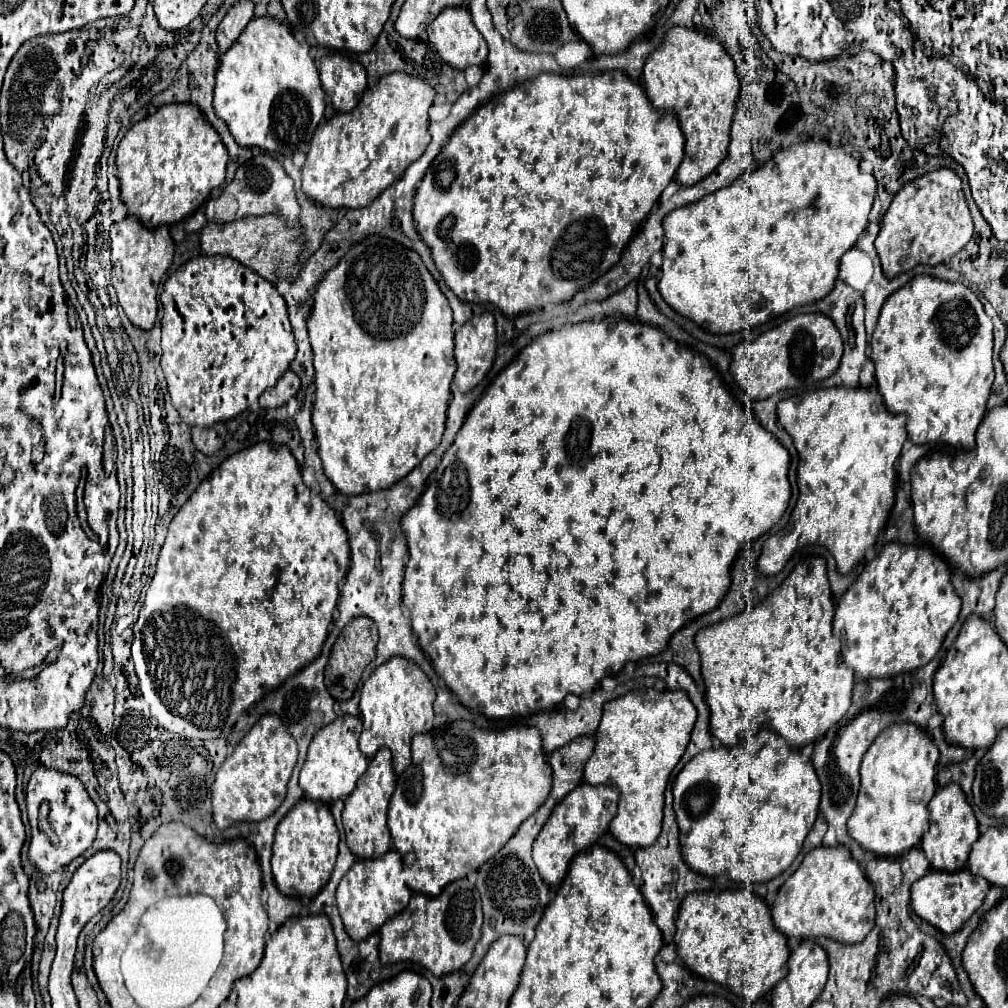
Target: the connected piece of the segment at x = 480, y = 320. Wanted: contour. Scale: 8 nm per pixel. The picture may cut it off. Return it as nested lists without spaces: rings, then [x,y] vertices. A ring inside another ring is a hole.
[[[491,312],[473,316],[455,334],[455,386],[459,392],[473,390],[491,370],[497,350],[495,318]]]

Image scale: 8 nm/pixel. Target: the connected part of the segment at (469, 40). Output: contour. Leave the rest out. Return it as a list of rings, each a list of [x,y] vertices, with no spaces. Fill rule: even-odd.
[[[445,8],[429,26],[427,26],[427,38],[429,44],[441,54],[441,58],[457,68],[457,70],[465,70],[467,66],[483,66],[487,60],[487,42],[485,38],[481,38],[481,32],[475,28],[471,14],[465,8]]]

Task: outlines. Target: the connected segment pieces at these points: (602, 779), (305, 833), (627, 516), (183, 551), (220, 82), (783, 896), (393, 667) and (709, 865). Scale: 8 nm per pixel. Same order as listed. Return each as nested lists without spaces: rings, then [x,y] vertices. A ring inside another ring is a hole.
[[[683,690],[629,692],[603,706],[597,744],[585,766],[585,782],[607,784],[619,792],[617,816],[609,828],[619,842],[631,848],[651,846],[661,834],[667,778],[689,744],[695,716],[697,710]]]
[[[303,798],[279,822],[273,842],[273,878],[277,890],[291,898],[313,898],[329,882],[337,860],[339,832],[327,804]]]
[[[603,318],[601,322],[581,322],[581,324],[563,326],[561,330],[545,332],[545,334],[537,336],[529,346],[525,346],[519,352],[519,356],[507,368],[503,368],[499,376],[496,376],[491,386],[487,388],[485,394],[477,400],[473,410],[467,414],[463,428],[457,432],[455,442],[447,448],[437,474],[431,476],[425,492],[421,494],[417,504],[405,514],[405,518],[401,522],[403,530],[407,534],[407,544],[409,544],[409,562],[405,568],[405,580],[403,580],[403,604],[411,612],[411,626],[413,626],[413,632],[417,634],[419,646],[431,658],[435,672],[447,682],[449,690],[457,696],[457,700],[465,708],[483,712],[485,716],[495,716],[495,718],[499,718],[499,716],[525,716],[525,714],[505,714],[505,710],[511,712],[511,710],[521,710],[527,706],[527,714],[533,714],[533,712],[551,710],[551,708],[559,706],[567,694],[581,696],[581,692],[593,690],[605,676],[617,674],[627,662],[655,656],[661,650],[665,650],[669,638],[681,626],[685,626],[687,622],[695,620],[701,614],[711,612],[725,598],[731,585],[730,570],[741,546],[749,540],[759,538],[763,532],[767,532],[783,516],[783,512],[789,506],[791,484],[787,478],[787,470],[789,470],[789,452],[777,442],[777,438],[773,438],[773,434],[769,434],[761,424],[751,420],[743,407],[731,398],[731,394],[721,384],[719,374],[713,370],[711,362],[707,360],[707,356],[695,354],[687,346],[683,346],[675,340],[669,340],[669,336],[663,334],[659,328],[643,324],[643,322],[633,322],[627,318]]]
[[[259,442],[251,448],[235,452],[229,456],[197,490],[191,494],[189,502],[173,516],[165,544],[159,552],[153,580],[145,594],[145,606],[139,612],[139,620],[133,626],[133,662],[135,674],[139,678],[139,688],[147,700],[151,714],[161,722],[169,732],[175,732],[189,740],[213,740],[227,736],[243,712],[261,700],[265,692],[281,686],[289,676],[307,666],[317,658],[321,646],[327,638],[327,628],[333,620],[333,610],[339,598],[339,580],[345,578],[349,568],[349,536],[339,522],[335,510],[321,498],[311,496],[311,490],[303,484],[297,460],[285,446],[273,446],[269,442]]]
[[[253,18],[241,38],[219,58],[215,82],[215,114],[227,124],[239,146],[257,146],[267,152],[295,154],[307,152],[311,136],[325,112],[325,92],[321,90],[317,66],[309,54],[309,44],[297,40],[289,28],[273,18]]]
[[[843,846],[811,850],[795,874],[781,886],[773,902],[773,922],[789,938],[825,936],[841,944],[861,942],[875,926],[875,892],[861,872],[859,862]]]
[[[389,658],[371,672],[361,690],[361,720],[363,734],[359,738],[361,752],[369,758],[377,754],[379,748],[389,748],[393,754],[395,772],[401,774],[411,764],[411,740],[415,734],[425,734],[433,728],[433,700],[435,688],[425,672],[411,660]]]
[[[761,730],[759,734],[755,734],[749,742],[733,746],[733,748],[713,748],[713,750],[705,750],[697,756],[693,756],[685,768],[675,776],[673,780],[673,810],[677,816],[677,824],[679,824],[679,844],[681,844],[681,856],[685,860],[685,864],[703,876],[727,876],[729,880],[735,882],[767,882],[775,876],[779,876],[781,872],[785,872],[791,862],[797,858],[797,854],[801,852],[803,840],[809,834],[809,830],[813,828],[813,822],[817,818],[819,812],[819,794],[821,794],[821,784],[819,778],[815,774],[815,768],[811,764],[811,760],[807,760],[799,750],[793,750],[777,732],[771,730]]]

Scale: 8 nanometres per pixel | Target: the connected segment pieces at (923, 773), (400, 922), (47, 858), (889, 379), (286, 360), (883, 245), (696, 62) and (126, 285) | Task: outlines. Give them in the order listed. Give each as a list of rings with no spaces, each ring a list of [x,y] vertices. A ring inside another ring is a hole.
[[[893,724],[885,728],[875,742],[869,746],[869,750],[863,756],[861,762],[861,790],[857,796],[857,806],[853,810],[853,816],[847,822],[849,836],[865,850],[877,854],[877,856],[901,856],[907,850],[911,850],[927,832],[929,826],[929,802],[937,790],[935,774],[937,774],[937,760],[939,750],[933,744],[933,740],[927,736],[925,730],[913,724]]]
[[[455,880],[439,896],[413,894],[409,906],[385,922],[379,930],[379,958],[383,964],[393,964],[401,960],[411,960],[423,964],[435,976],[445,976],[463,968],[473,956],[475,944],[481,938],[481,898],[477,888],[467,880]]]
[[[41,764],[41,766],[39,766],[39,768],[37,768],[37,770],[35,770],[35,772],[33,772],[33,776],[31,776],[31,778],[29,778],[29,784],[27,784],[27,786],[25,788],[25,792],[26,792],[26,805],[27,805],[28,820],[29,820],[30,826],[33,828],[33,830],[31,830],[31,836],[33,836],[33,838],[31,838],[31,846],[29,846],[29,858],[31,858],[31,862],[33,862],[33,864],[35,864],[35,868],[37,868],[37,870],[41,870],[41,872],[43,872],[43,874],[51,874],[51,872],[55,872],[55,870],[59,870],[59,868],[63,868],[63,866],[67,866],[67,864],[69,864],[69,862],[71,862],[71,860],[73,860],[73,858],[77,858],[77,856],[79,856],[79,854],[83,854],[83,852],[85,852],[85,850],[87,850],[87,848],[89,848],[89,846],[91,846],[91,842],[93,842],[93,840],[95,840],[95,834],[97,834],[97,826],[99,826],[99,820],[97,820],[97,806],[95,806],[95,804],[93,802],[93,798],[91,798],[91,796],[89,796],[89,792],[87,792],[87,788],[85,788],[85,784],[83,784],[83,782],[81,782],[81,780],[79,780],[79,778],[77,778],[77,776],[73,776],[73,774],[67,774],[67,772],[59,772],[59,770],[53,770],[53,768],[47,768],[47,766],[43,766],[43,764]],[[41,814],[43,814],[43,816],[45,816],[45,818],[47,818],[47,820],[49,820],[49,824],[51,824],[51,826],[38,826],[38,818],[43,818],[43,816],[41,816]]]
[[[917,276],[887,298],[881,308],[877,330],[873,332],[871,360],[875,364],[877,390],[883,396],[887,410],[893,414],[907,414],[907,434],[913,444],[941,440],[967,450],[975,446],[975,432],[985,416],[995,376],[991,352],[993,322],[985,314],[979,298],[967,286],[933,276]]]
[[[197,256],[169,276],[163,286],[163,356],[169,396],[179,416],[189,426],[209,428],[217,422],[235,418],[257,404],[257,398],[289,370],[295,358],[295,338],[291,332],[285,298],[277,288],[229,256]]]
[[[941,168],[907,182],[895,194],[881,220],[875,248],[881,258],[883,274],[887,278],[895,278],[917,264],[945,264],[971,240],[971,236],[973,220],[961,190],[961,178],[953,170]]]
[[[675,26],[665,42],[645,62],[643,86],[657,110],[673,110],[685,134],[685,158],[675,174],[681,186],[693,186],[711,174],[729,148],[731,122],[737,102],[737,72],[723,44],[699,28]]]
[[[127,216],[111,226],[109,246],[111,246],[111,264],[113,264],[111,280],[117,292],[117,300],[133,326],[141,330],[151,330],[157,316],[157,288],[163,274],[171,266],[175,252],[173,240],[169,236],[169,228],[159,226],[155,230],[149,230],[141,226],[137,218]]]

